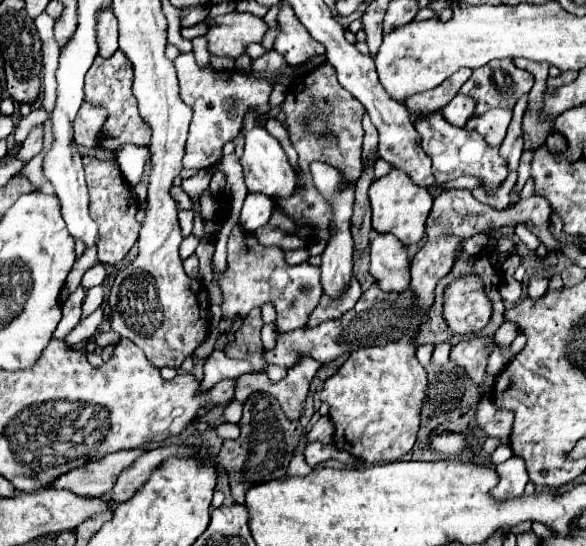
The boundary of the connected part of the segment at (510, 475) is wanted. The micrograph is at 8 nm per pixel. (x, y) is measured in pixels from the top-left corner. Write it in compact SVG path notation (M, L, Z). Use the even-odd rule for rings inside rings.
M512 456L506 462L498 464L494 468L500 476L498 486L492 490L494 498L516 498L524 492L524 486L528 484L528 472L526 472L526 464L522 462L522 458Z

